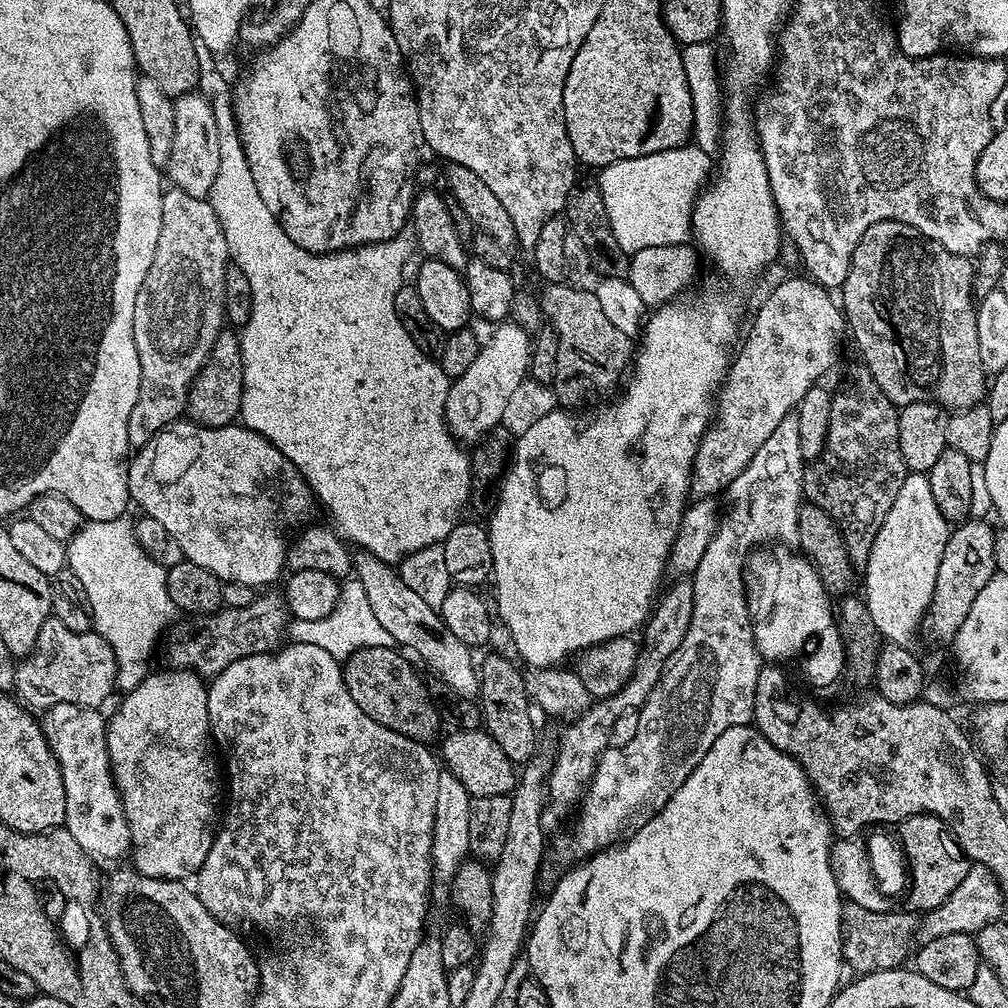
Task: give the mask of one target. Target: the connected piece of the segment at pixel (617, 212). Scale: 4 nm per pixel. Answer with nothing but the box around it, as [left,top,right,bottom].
[598,142,713,254]

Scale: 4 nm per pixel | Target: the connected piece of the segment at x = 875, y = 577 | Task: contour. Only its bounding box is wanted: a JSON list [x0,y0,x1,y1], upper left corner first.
[862,471,949,646]

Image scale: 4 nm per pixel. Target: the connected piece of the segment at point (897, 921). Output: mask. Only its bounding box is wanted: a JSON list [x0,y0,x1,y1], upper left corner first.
[840,903,918,974]

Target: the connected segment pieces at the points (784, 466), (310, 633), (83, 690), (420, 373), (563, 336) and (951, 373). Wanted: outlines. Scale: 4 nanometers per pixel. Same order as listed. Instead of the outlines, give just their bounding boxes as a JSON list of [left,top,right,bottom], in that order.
[[556,414,806,866],[287,578,393,662],[15,618,116,710],[194,35,472,566],[538,282,634,405],[842,222,986,410]]

